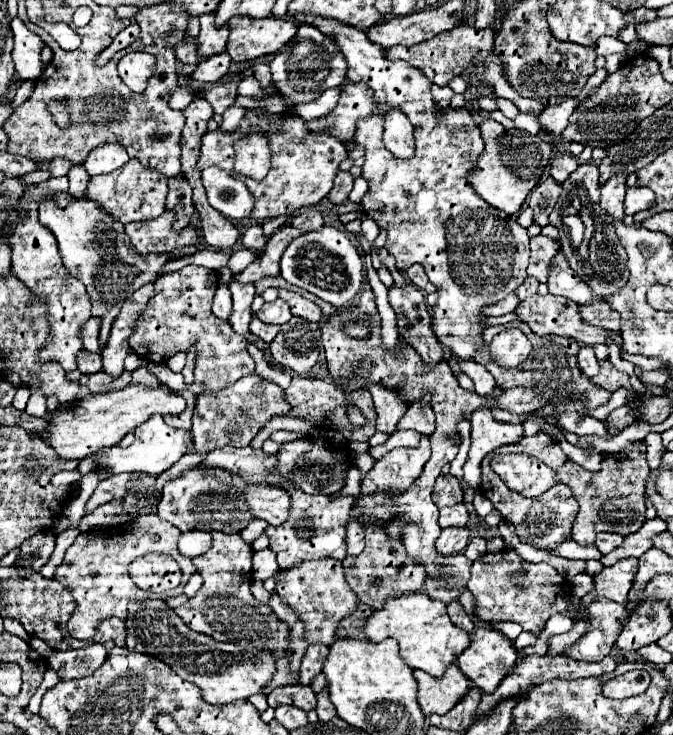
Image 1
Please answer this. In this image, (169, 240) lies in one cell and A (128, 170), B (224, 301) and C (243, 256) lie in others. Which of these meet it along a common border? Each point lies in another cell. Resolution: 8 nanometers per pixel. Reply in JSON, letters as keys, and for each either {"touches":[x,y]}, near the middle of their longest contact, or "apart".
{"A":{"touches":[144,219]},"B":"apart","C":"apart"}

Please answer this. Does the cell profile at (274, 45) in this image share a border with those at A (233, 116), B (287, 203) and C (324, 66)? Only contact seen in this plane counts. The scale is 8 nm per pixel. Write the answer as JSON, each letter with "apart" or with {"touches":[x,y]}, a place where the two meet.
{"A":"apart","B":"apart","C":{"touches":[290,39]}}

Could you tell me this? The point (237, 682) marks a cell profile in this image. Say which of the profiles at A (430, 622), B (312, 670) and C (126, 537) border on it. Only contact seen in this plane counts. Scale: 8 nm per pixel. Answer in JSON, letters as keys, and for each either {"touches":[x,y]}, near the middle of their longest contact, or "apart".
{"A":"apart","B":"apart","C":{"touches":[131,602]}}

